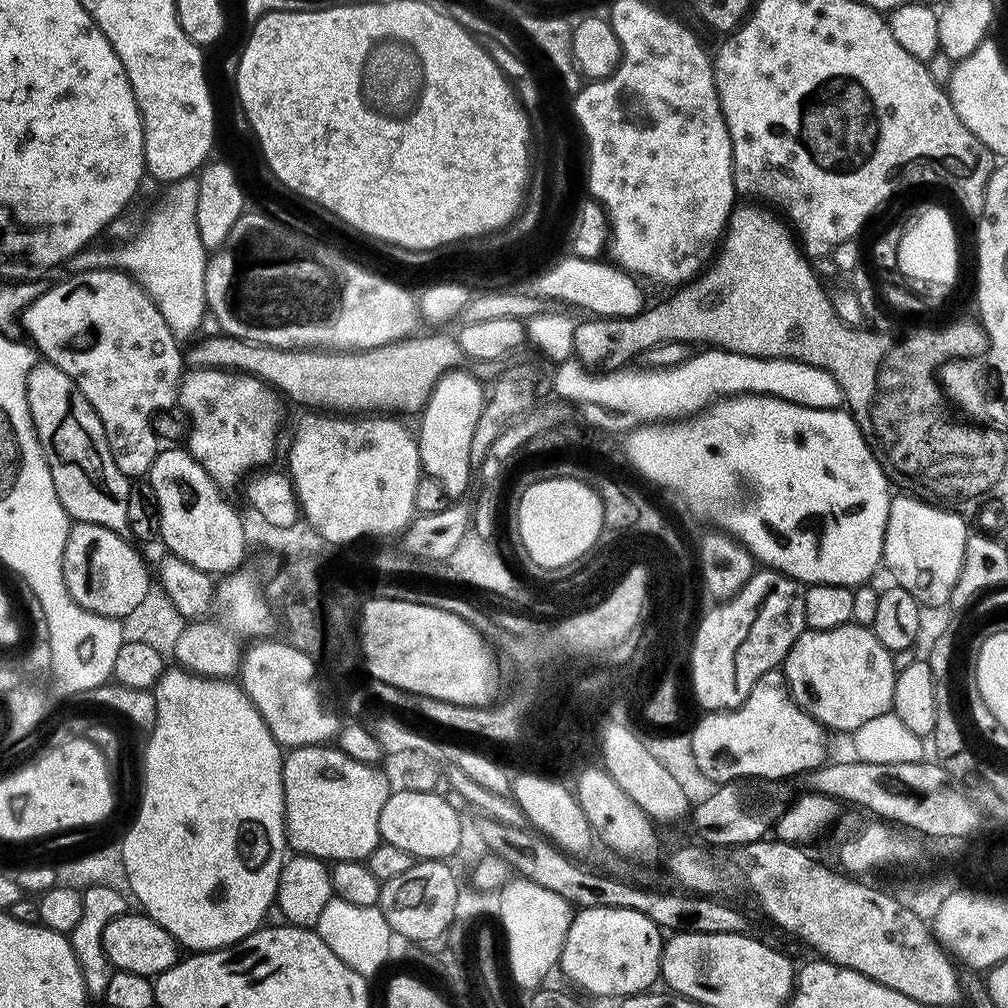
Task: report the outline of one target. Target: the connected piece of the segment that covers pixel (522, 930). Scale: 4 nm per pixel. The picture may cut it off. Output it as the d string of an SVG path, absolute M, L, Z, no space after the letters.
M516 878L505 883L499 889L500 924L508 935L508 968L512 971L512 980L520 988L536 990L545 983L544 980L560 963L562 946L566 942L566 934L570 930L570 922L574 915L573 905L566 903L554 890L546 890L546 886L538 886L532 880Z

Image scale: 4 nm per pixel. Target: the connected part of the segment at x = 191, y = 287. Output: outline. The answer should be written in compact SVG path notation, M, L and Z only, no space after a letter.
M177 180L173 188L176 189L165 198L164 204L158 205L156 213L145 222L144 229L132 241L129 239L123 245L125 248L122 268L136 277L136 281L144 288L149 298L156 303L172 333L178 338L184 338L199 330L204 316L206 320L206 249L202 246L202 238L198 238L196 180Z

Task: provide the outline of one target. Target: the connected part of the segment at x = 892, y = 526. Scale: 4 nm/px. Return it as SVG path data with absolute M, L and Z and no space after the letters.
M912 494L893 495L883 540L883 567L888 568L895 585L914 595L921 607L947 607L965 560L966 542L970 535L967 526L967 519L956 512Z

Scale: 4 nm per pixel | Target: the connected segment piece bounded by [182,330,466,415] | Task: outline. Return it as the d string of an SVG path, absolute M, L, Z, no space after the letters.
M436 330L433 336L417 335L408 337L405 341L396 341L382 347L363 350L342 350L325 352L311 349L281 349L253 344L251 341L240 340L227 334L215 334L202 339L183 351L187 367L193 368L226 368L233 371L246 372L256 376L269 387L283 392L302 408L321 410L324 412L339 412L342 414L362 414L365 412L391 412L394 414L419 413L428 403L428 395L432 387L447 374L461 367L466 357L459 339L446 332Z

